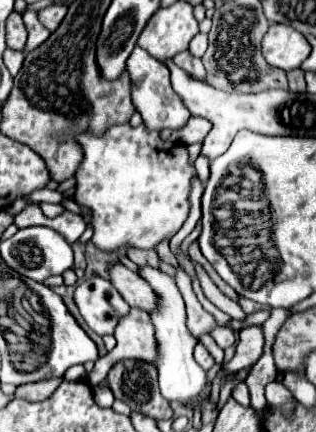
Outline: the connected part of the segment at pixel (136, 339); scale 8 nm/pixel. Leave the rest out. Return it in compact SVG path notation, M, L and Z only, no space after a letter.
M131 309L129 315L125 319L121 319L121 323L117 325L115 331L115 339L117 345L113 351L109 351L109 355L99 357L95 361L93 371L87 375L91 385L101 383L109 369L125 359L137 359L137 361L145 361L155 365L157 363L157 339L155 339L155 327L151 323L151 317L145 315L145 311L137 311Z

